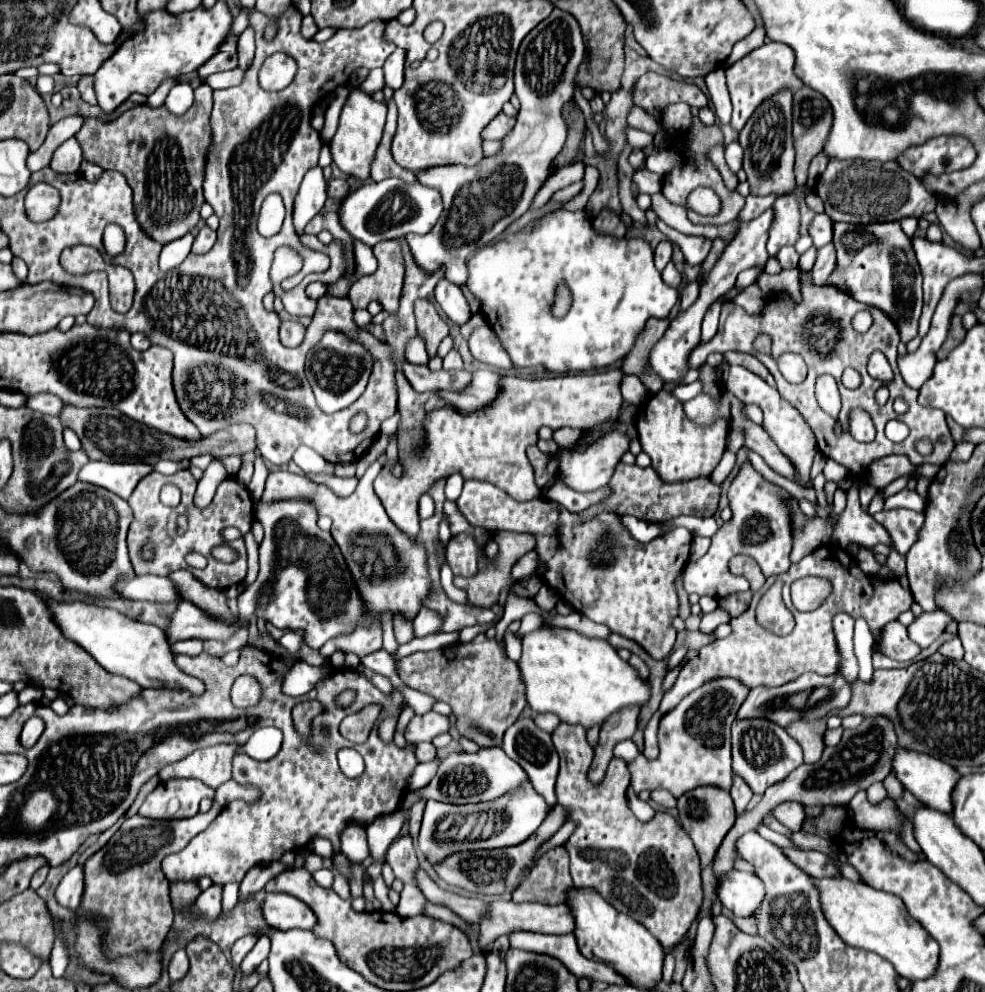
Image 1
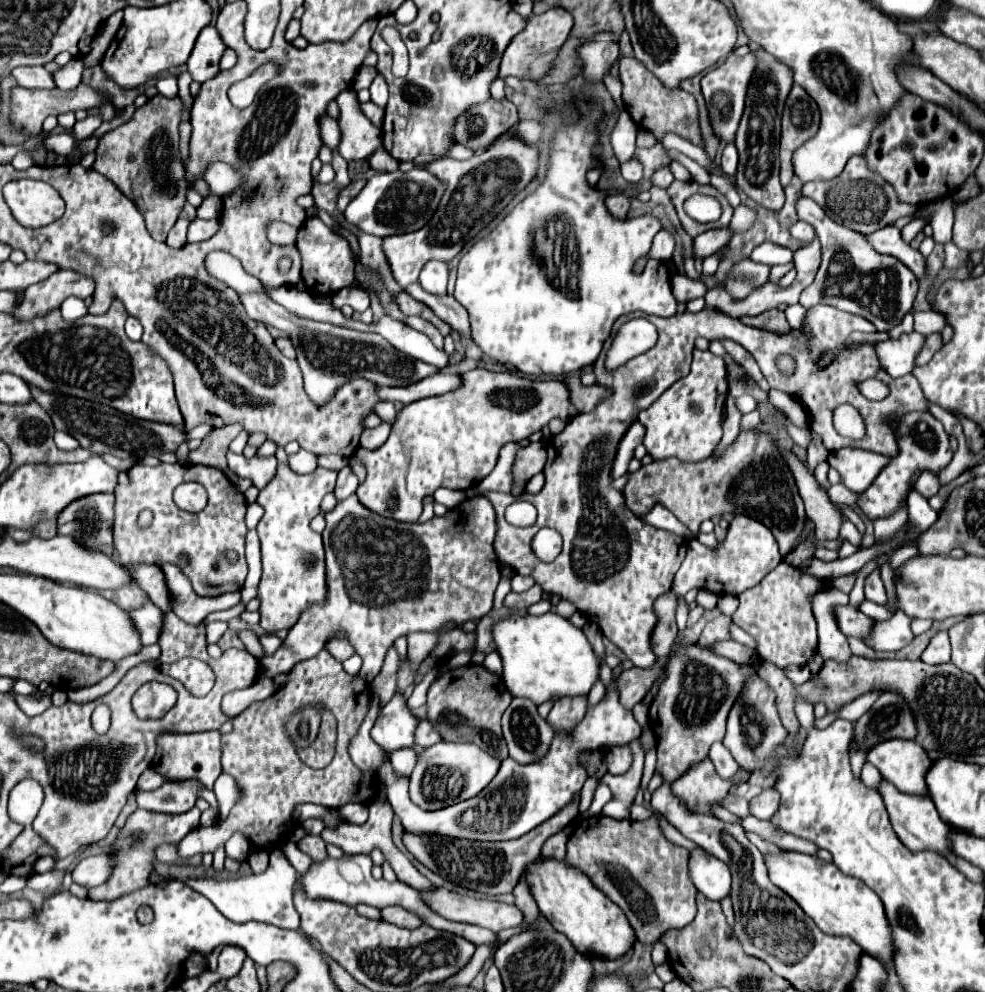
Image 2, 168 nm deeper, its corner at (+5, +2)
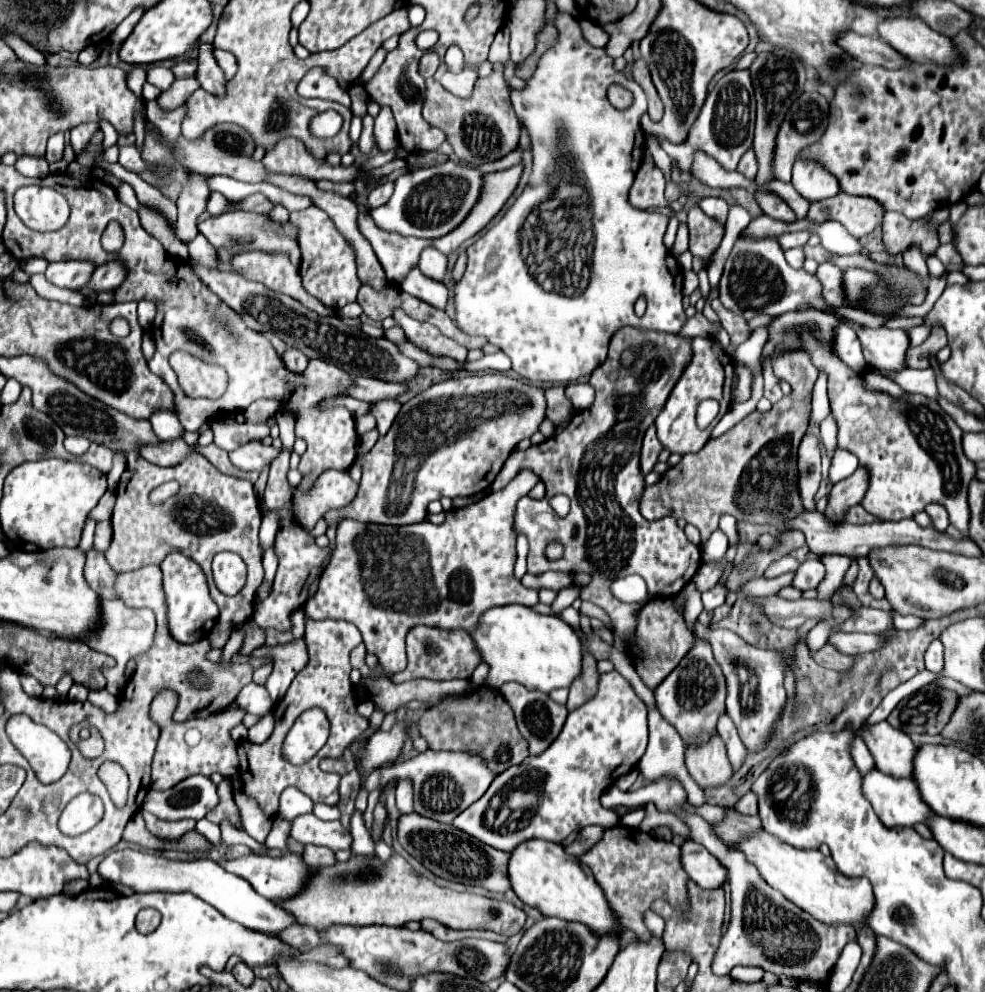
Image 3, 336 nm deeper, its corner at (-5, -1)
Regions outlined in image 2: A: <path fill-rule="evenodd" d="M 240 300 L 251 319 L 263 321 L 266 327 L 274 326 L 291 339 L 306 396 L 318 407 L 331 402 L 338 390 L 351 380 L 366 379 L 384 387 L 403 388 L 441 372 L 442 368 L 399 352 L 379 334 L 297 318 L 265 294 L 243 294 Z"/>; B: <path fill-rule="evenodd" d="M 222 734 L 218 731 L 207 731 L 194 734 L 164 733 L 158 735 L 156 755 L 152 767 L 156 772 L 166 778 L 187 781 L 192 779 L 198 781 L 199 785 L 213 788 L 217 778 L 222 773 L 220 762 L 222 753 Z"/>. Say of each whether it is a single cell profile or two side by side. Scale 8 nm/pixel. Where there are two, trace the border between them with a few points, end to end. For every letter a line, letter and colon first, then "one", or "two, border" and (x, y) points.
A: one
B: one

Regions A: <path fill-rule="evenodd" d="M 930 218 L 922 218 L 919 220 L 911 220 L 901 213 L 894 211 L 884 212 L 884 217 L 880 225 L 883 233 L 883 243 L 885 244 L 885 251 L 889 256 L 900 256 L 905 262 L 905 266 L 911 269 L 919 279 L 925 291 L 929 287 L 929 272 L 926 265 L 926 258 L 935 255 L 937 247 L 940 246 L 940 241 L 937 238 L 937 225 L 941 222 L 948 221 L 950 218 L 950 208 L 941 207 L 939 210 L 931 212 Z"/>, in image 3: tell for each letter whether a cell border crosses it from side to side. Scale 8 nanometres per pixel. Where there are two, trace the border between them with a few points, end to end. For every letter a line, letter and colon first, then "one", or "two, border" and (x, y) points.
A: two, border (903, 255), (902, 253), (907, 248), (915, 246), (925, 258)

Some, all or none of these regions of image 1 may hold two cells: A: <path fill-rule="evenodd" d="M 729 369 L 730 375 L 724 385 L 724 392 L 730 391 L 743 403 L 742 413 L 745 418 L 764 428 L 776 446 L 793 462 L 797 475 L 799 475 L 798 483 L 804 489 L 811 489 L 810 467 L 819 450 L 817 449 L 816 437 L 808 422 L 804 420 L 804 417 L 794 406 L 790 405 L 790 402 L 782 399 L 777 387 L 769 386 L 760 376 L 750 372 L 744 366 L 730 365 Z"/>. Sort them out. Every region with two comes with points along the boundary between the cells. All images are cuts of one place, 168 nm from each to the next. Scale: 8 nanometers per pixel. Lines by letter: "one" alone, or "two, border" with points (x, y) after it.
A: two, border (743, 403), (755, 403), (760, 408), (762, 413), (761, 424)

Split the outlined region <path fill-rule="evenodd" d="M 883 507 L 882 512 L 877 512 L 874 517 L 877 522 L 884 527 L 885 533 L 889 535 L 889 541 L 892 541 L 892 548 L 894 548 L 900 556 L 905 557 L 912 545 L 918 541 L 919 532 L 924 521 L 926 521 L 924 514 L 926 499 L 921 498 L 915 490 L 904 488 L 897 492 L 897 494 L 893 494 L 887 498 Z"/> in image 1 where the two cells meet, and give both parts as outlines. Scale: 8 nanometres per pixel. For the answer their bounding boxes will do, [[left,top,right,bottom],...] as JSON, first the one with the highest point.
[[883,488,926,512],[875,509,926,557]]

